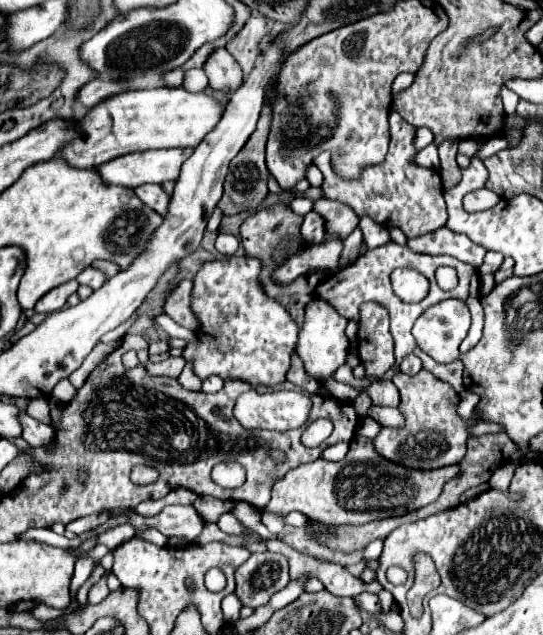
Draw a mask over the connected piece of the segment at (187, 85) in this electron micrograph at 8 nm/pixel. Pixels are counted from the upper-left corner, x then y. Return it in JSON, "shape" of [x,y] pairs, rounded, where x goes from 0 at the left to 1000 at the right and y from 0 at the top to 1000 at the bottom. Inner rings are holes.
{"shape":[[[352,107],[341,110],[341,126],[337,126],[337,139],[348,145],[366,145],[381,135],[381,120],[374,113],[374,107]]]}

